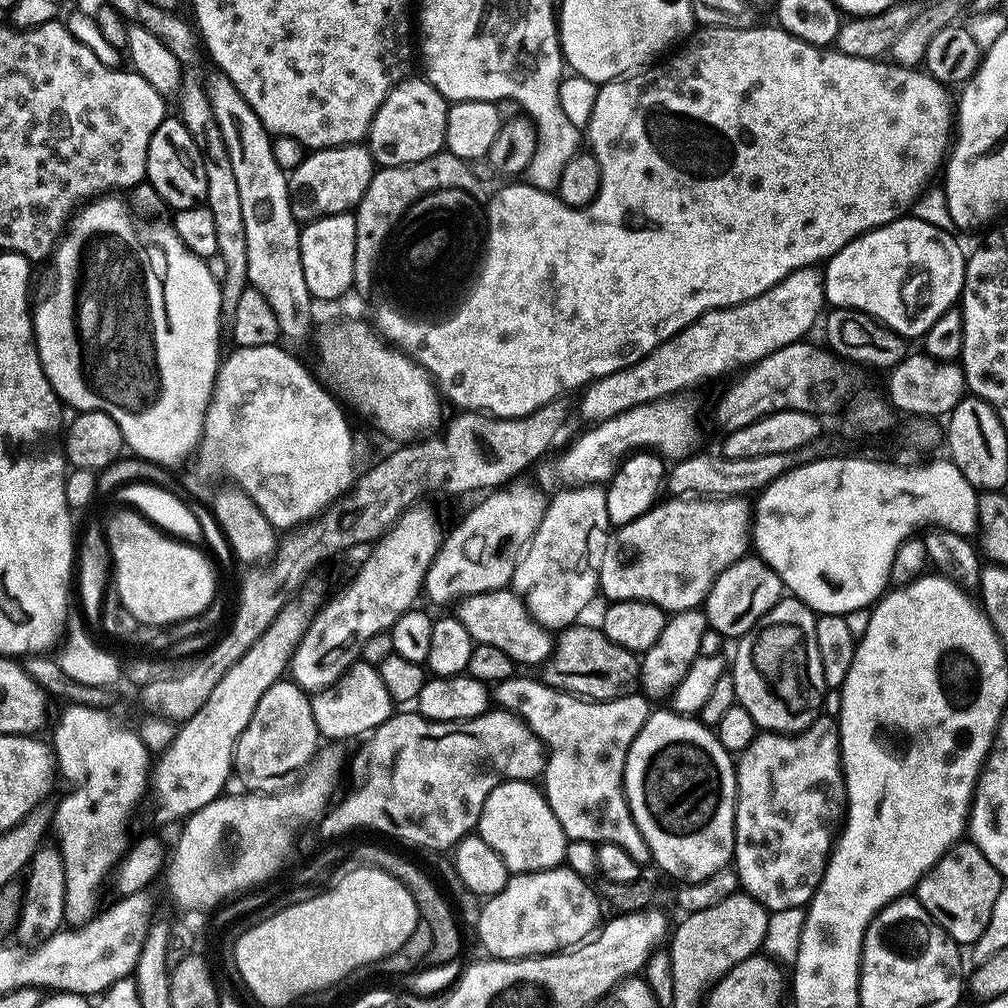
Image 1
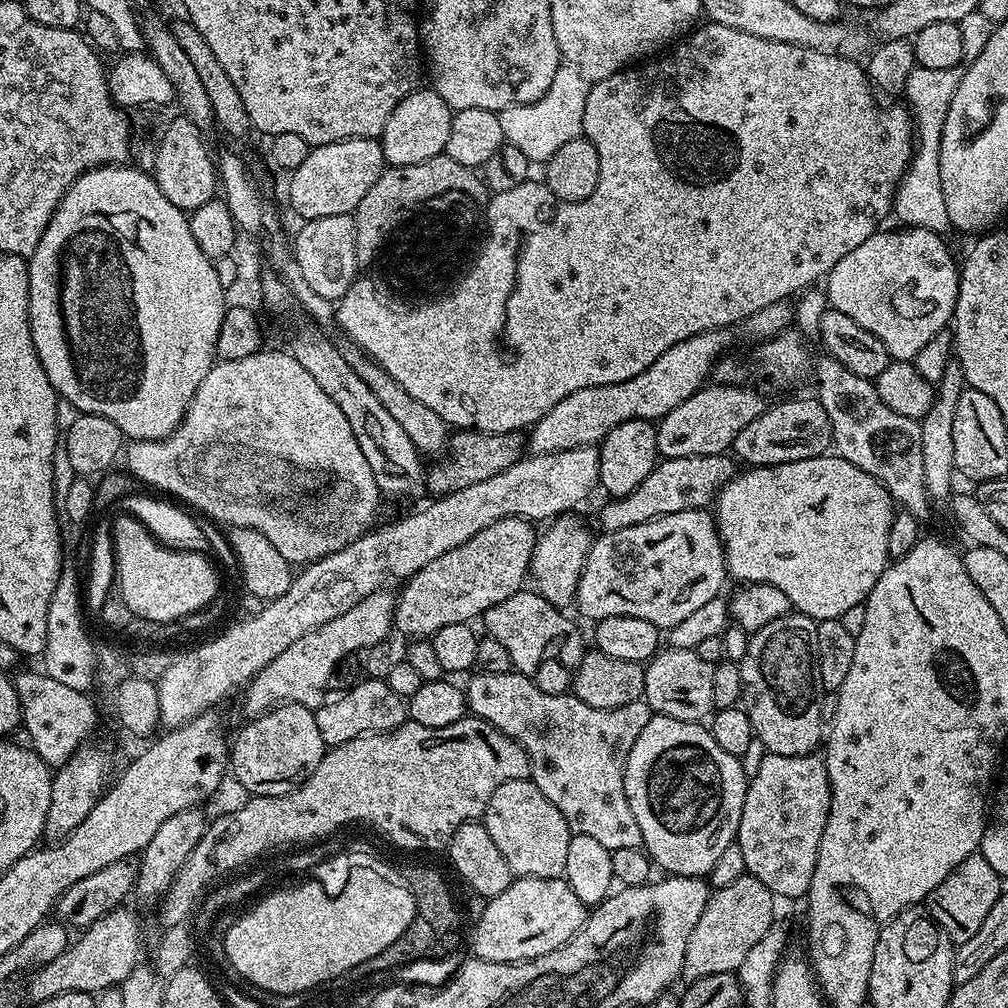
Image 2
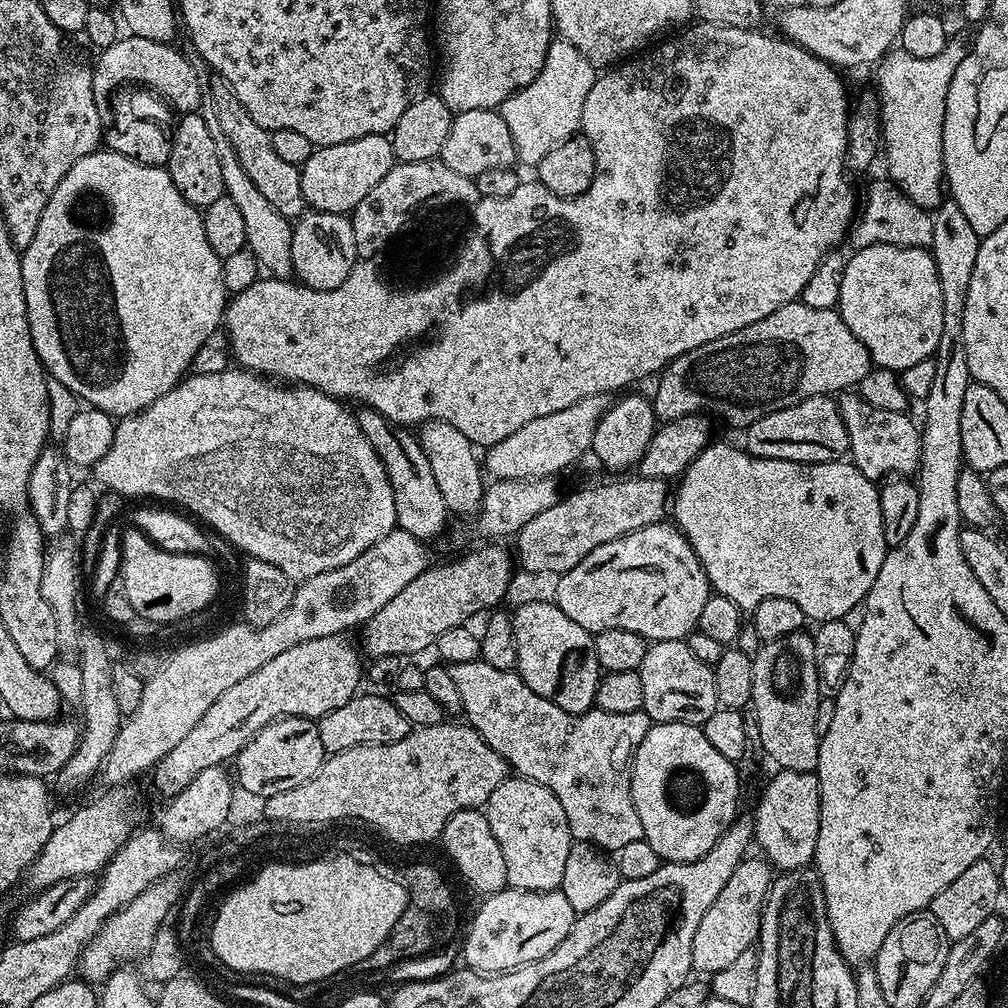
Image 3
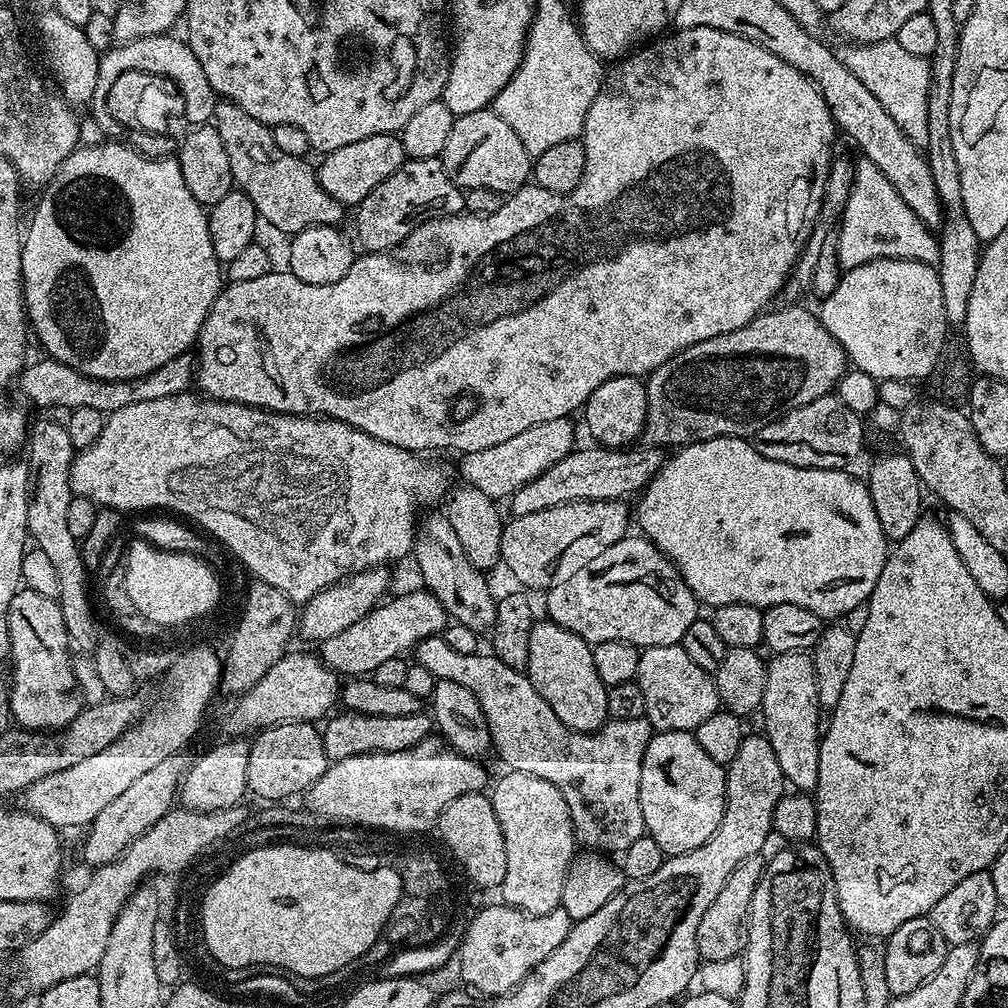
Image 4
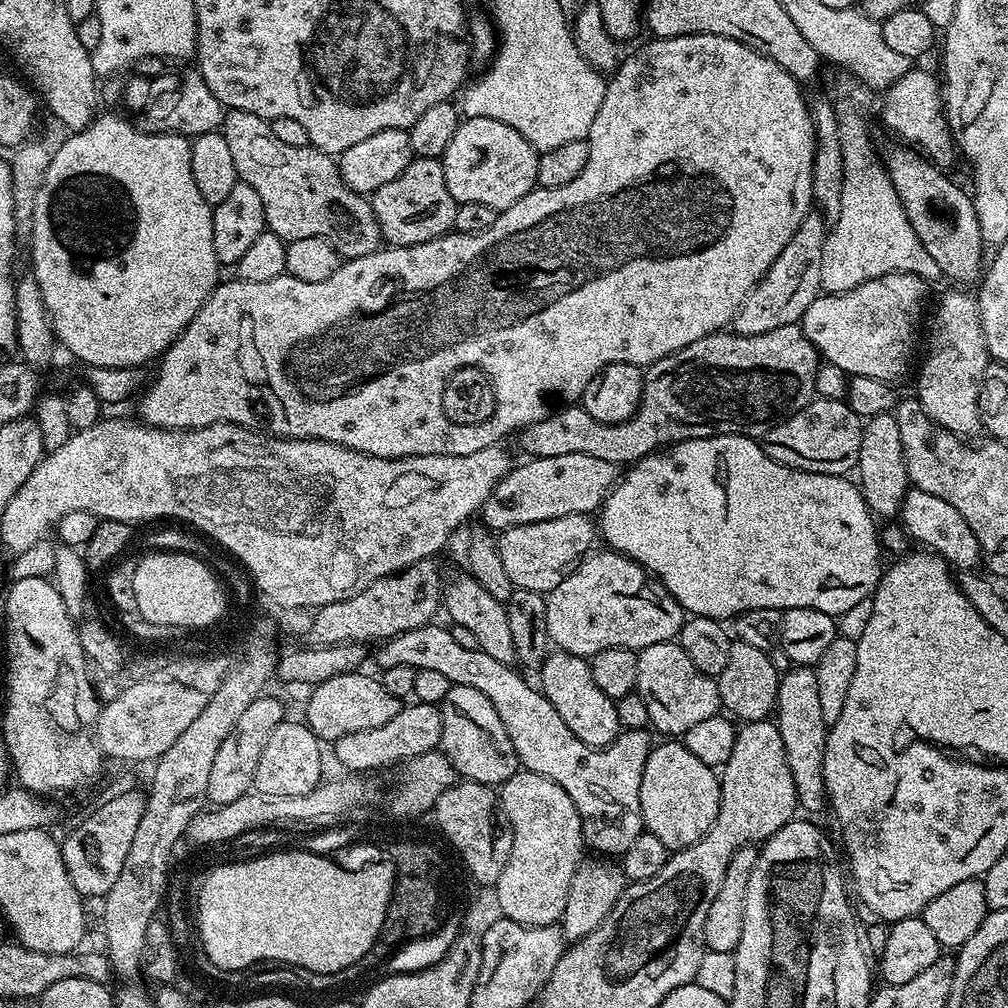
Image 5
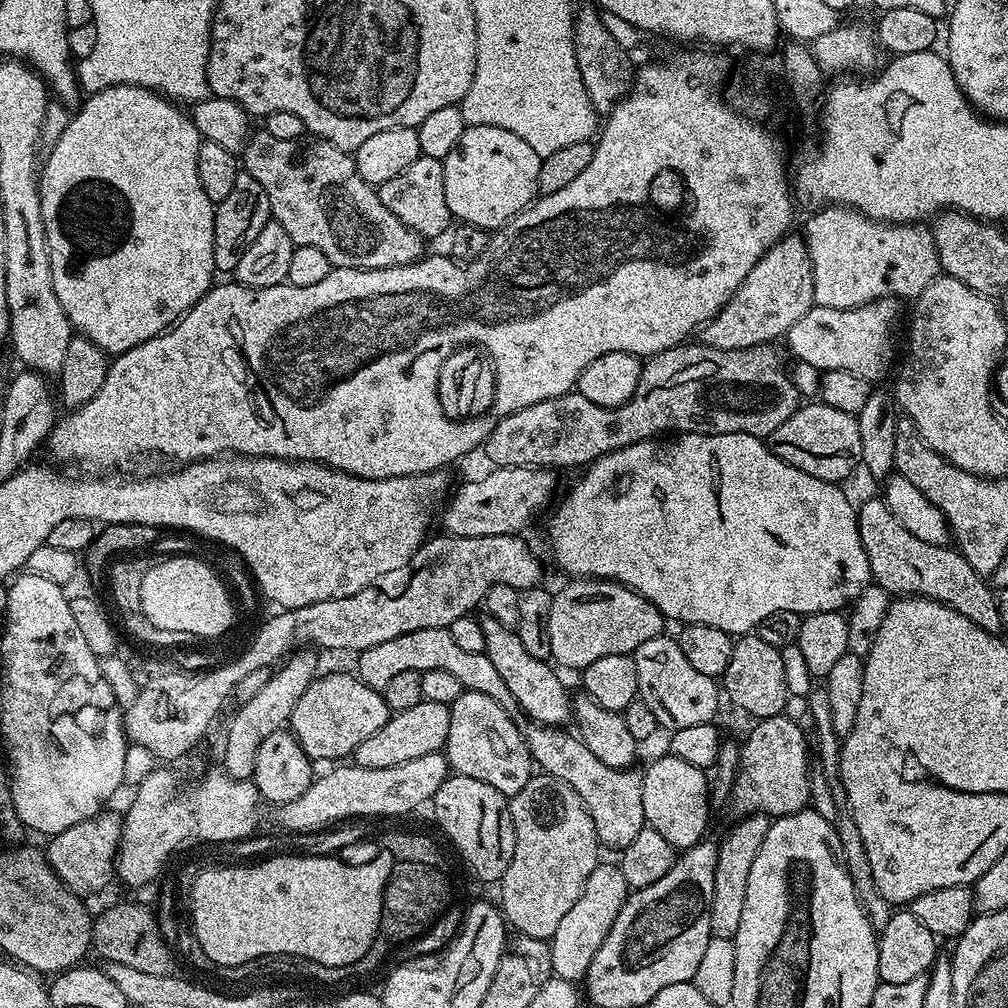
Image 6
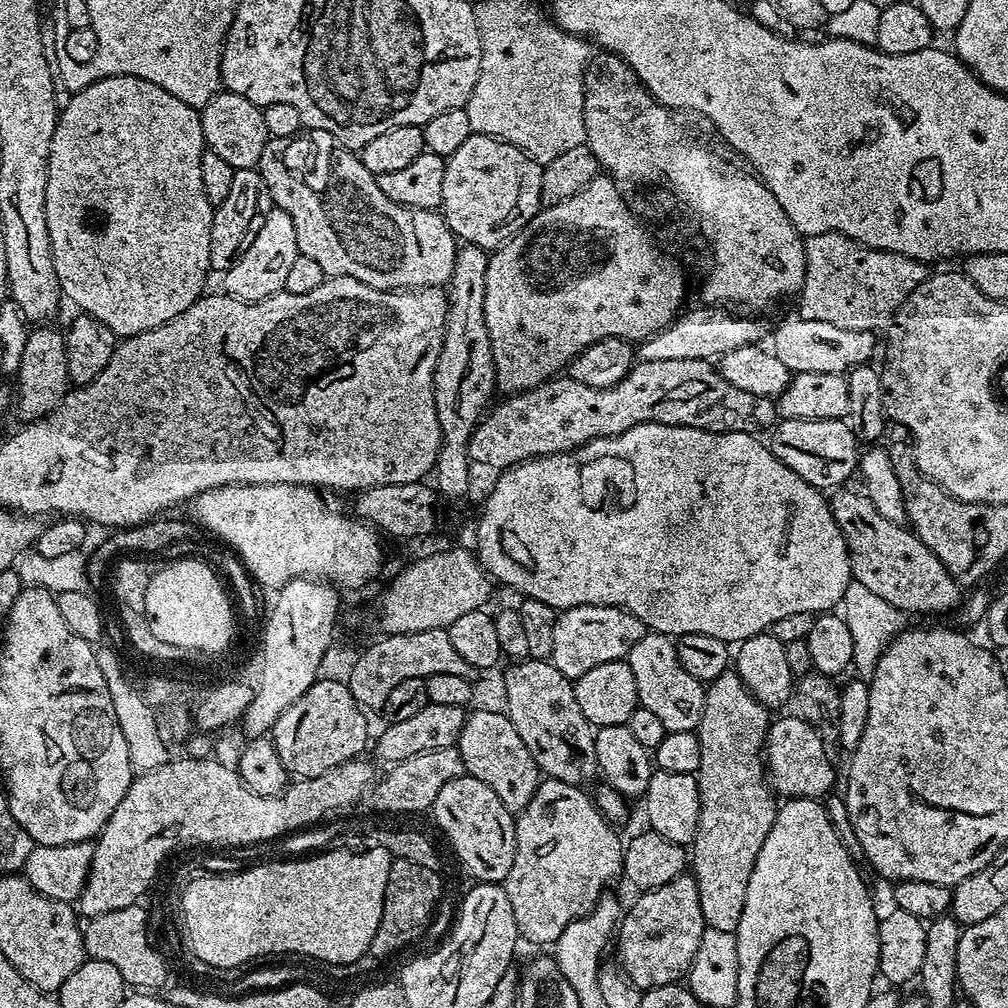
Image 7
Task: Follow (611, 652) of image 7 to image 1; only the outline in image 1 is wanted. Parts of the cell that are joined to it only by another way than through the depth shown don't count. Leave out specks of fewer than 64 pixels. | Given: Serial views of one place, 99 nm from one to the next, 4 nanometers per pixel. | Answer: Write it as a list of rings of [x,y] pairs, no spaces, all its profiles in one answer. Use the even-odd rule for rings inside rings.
[[[668,498],[663,502],[657,502],[646,514],[642,514],[638,518],[634,518],[634,522],[629,524],[621,524],[609,535],[606,542],[606,550],[602,550],[602,566],[600,567],[600,587],[599,591],[605,596],[605,601],[614,600],[641,600],[642,602],[650,602],[654,606],[658,606],[664,612],[669,614],[673,612],[681,612],[682,610],[690,610],[691,608],[700,608],[708,591],[712,589],[712,584],[718,578],[718,574],[722,574],[722,570],[726,570],[726,566],[730,566],[734,562],[738,562],[750,548],[750,504],[744,498]]]

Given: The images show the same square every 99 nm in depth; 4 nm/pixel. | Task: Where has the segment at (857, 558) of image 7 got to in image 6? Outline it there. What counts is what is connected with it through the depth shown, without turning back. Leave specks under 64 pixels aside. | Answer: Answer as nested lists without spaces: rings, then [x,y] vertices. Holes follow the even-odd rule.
[[[883,498],[868,500],[864,505],[859,505],[856,521],[862,548],[866,550],[866,558],[870,562],[872,580],[877,586],[886,589],[896,598],[925,596],[942,602],[987,632],[1000,634],[1005,631],[996,605],[997,593],[955,547],[914,538],[914,534],[910,534],[910,530],[906,530],[906,526],[902,526],[894,514],[890,514]]]

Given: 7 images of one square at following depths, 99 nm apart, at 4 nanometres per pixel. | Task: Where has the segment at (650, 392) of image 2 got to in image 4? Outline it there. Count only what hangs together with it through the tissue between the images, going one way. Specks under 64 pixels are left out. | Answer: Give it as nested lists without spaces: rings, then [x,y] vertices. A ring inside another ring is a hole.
[[[567,416],[554,418],[554,422],[538,422],[530,426],[530,430],[522,430],[522,434],[515,438],[498,442],[498,446],[490,446],[490,450],[467,453],[460,464],[463,479],[497,502],[503,501],[503,496],[504,499],[510,498],[522,486],[526,486],[526,482],[538,478],[538,474],[550,470],[554,462],[562,462],[566,454],[573,452],[578,441],[572,433],[572,422]]]

